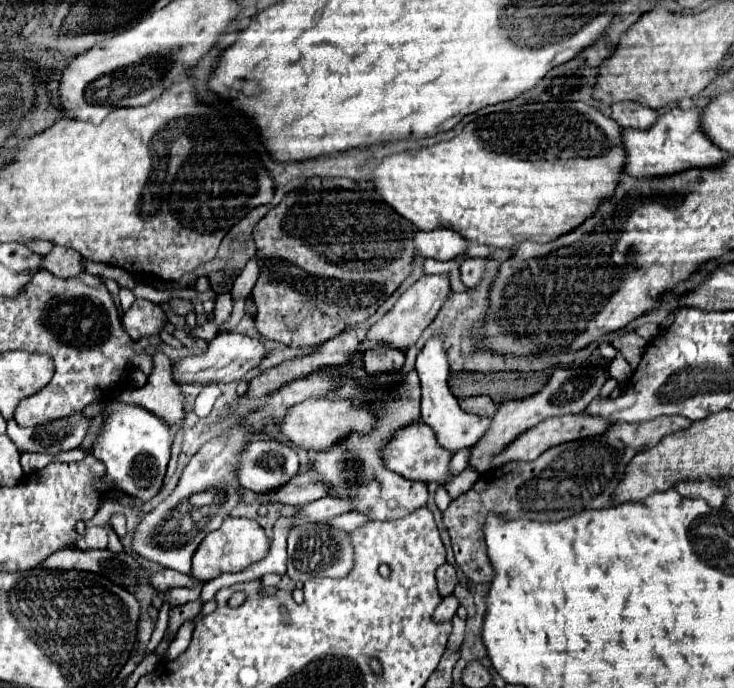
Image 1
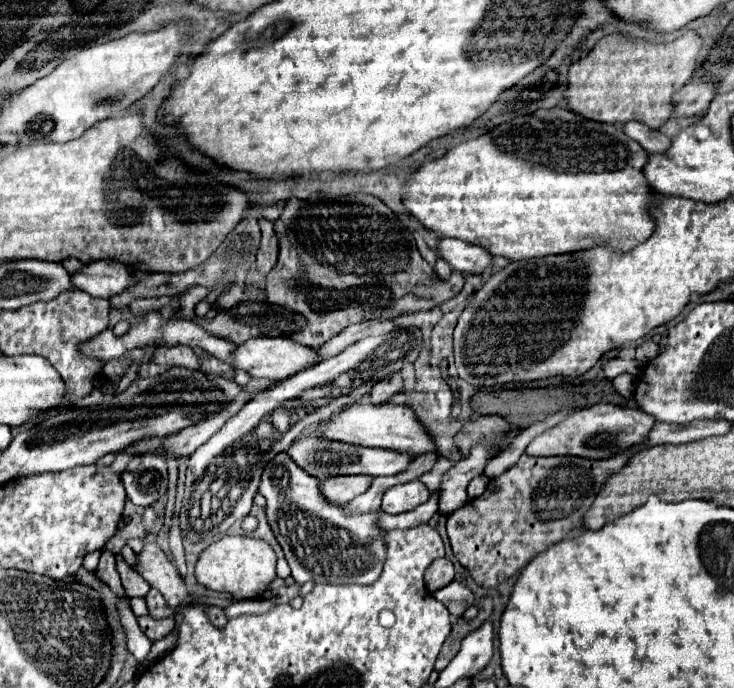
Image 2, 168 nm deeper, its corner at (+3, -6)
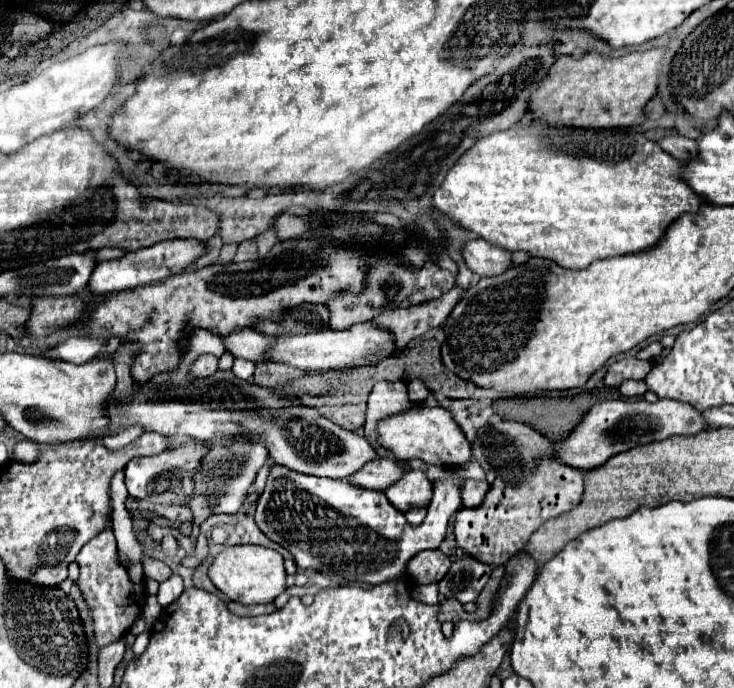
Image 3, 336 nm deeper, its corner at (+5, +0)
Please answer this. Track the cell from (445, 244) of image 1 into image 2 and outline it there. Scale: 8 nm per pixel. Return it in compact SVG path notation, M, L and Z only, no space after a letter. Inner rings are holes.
M440 238L436 252L444 262L452 266L452 270L464 274L480 274L490 266L492 260L492 256L484 248L452 238Z

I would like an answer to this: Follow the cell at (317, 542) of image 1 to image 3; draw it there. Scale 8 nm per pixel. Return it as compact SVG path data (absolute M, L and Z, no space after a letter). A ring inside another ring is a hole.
M272 466L266 488L258 500L258 508L254 514L256 526L274 542L284 546L294 554L294 560L300 568L314 568L322 572L334 572L350 582L390 582L390 578L400 578L406 572L406 564L422 550L436 550L440 542L446 538L446 528L450 516L462 508L460 500L460 482L462 470L446 470L446 478L436 482L432 504L428 506L428 516L420 526L410 526L400 510L396 510L384 492L366 490L354 486L346 480L330 480L306 476L284 466Z

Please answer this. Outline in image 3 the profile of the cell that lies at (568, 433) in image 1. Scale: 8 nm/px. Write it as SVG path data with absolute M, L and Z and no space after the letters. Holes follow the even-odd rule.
M606 400L594 404L580 426L568 438L556 444L556 454L568 466L592 470L596 466L602 466L608 458L634 446L666 440L676 434L698 434L704 430L710 428L706 426L706 422L702 422L702 414L684 402L658 400L650 404L646 400Z

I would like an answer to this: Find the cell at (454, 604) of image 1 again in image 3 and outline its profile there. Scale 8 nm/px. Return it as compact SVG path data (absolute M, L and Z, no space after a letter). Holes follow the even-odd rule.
M464 556L452 562L448 574L438 582L442 598L456 598L462 604L474 602L480 590L486 586L492 568L472 556Z

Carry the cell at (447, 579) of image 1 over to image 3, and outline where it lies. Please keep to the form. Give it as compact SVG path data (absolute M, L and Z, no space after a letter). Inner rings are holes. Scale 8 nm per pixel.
M426 550L416 554L408 562L408 574L416 584L432 584L440 582L440 578L450 568L450 558L444 556L440 550Z

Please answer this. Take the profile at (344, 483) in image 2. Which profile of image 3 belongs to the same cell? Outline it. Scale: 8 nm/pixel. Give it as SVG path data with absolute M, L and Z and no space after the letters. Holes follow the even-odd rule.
M380 456L374 462L368 462L362 470L358 470L358 474L352 474L348 482L362 488L370 488L370 490L386 490L394 482L398 482L402 474L404 470L398 470L398 458Z

